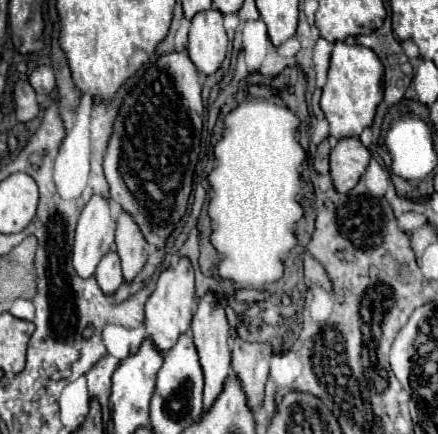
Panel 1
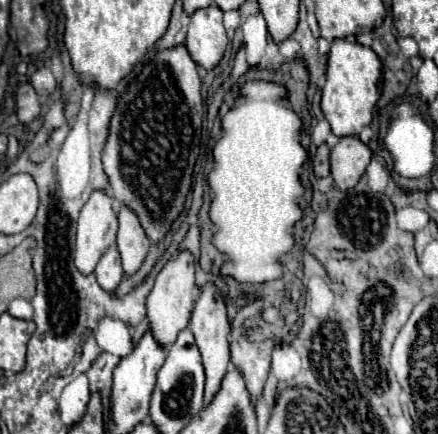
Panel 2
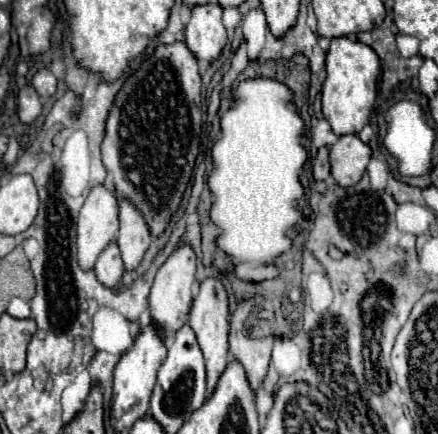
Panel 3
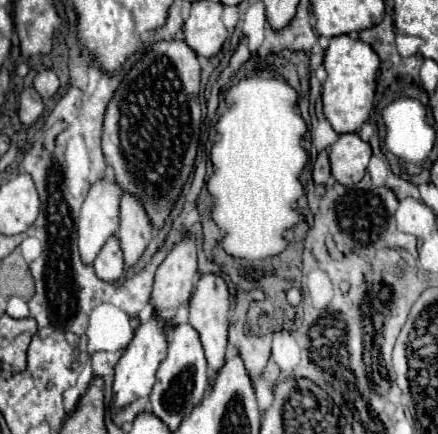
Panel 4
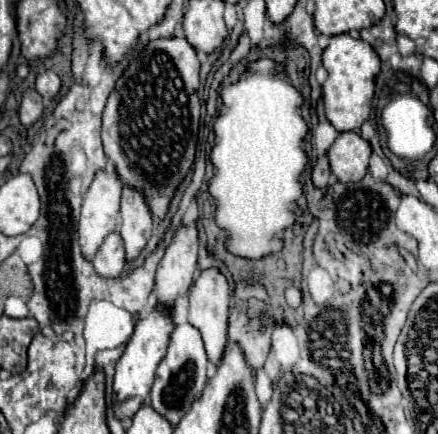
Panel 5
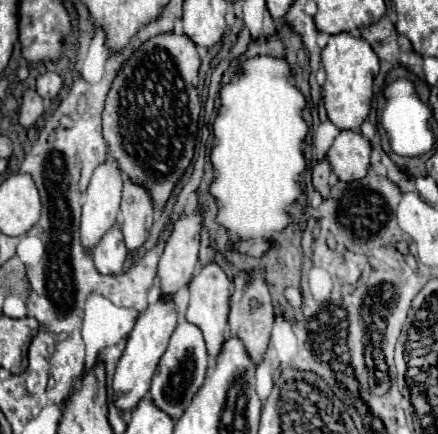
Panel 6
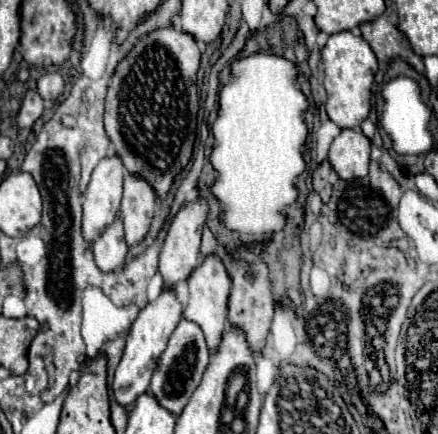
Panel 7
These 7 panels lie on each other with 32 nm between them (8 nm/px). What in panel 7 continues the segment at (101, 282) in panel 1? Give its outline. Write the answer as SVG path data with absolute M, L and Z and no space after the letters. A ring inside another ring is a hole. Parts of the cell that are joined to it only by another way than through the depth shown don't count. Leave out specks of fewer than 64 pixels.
M120 220L104 230L104 236L100 236L100 240L92 246L92 252L94 262L102 272L116 272L124 266L128 246L124 244L124 228Z

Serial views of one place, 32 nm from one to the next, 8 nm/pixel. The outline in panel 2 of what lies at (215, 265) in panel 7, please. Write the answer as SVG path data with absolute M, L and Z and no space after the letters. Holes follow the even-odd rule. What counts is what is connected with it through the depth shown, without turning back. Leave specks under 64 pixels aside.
M212 284L204 286L204 290L202 290L198 302L196 302L196 308L192 312L188 328L192 330L196 346L198 346L200 356L202 356L202 366L204 366L204 374L206 374L204 404L208 406L212 402L212 398L216 396L216 392L220 390L220 382L222 382L222 378L226 376L226 372L230 368L230 348L228 348L230 322L228 322L228 316L226 316L226 306L224 306L222 294L218 292L216 286L212 286Z

